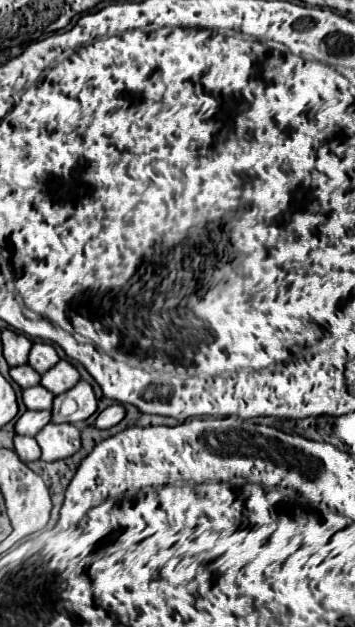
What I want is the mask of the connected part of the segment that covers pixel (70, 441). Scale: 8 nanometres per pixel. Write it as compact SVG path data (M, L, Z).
M69 422L47 424L47 428L43 428L43 432L35 436L35 440L41 446L43 462L69 458L81 448L81 432L75 424L69 424Z

